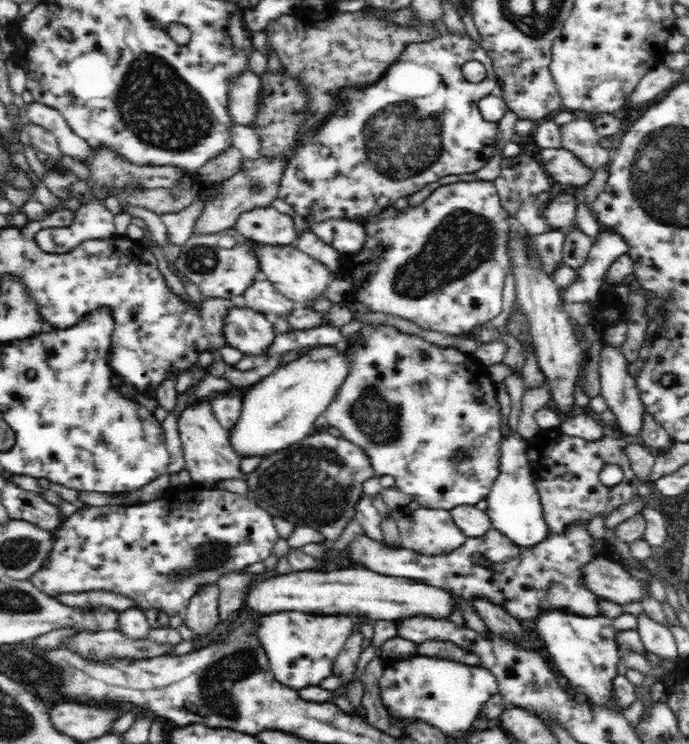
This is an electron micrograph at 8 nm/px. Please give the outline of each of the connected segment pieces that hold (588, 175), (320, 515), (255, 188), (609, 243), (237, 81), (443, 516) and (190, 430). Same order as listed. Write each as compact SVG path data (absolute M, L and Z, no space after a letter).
M539 148L538 154L547 174L562 185L584 187L594 175L566 148Z
M326 431L313 433L293 444L278 462L272 462L272 458L264 457L246 474L248 498L273 517L312 526L328 541L336 541L354 518L354 505L363 492L362 484L375 476L363 450L344 437Z
M264 157L251 160L245 158L240 170L224 182L225 190L219 199L206 203L198 218L194 221L191 236L214 234L230 229L236 217L245 210L260 206L270 205L278 197L278 186L282 178L283 169L286 168L282 161L265 159Z
M611 231L599 232L585 264L576 269L570 286L558 290L559 297L568 303L589 302L598 298L599 288L606 280L608 270L622 254L628 254L628 247L620 235Z
M249 66L236 71L227 78L226 110L234 123L250 126L259 104L260 77Z
M402 509L395 519L402 537L401 548L420 554L448 554L467 539L446 509Z
M206 399L201 402L190 402L188 407L180 412L177 423L185 468L190 473L193 486L198 485L203 490L210 490L214 489L216 482L220 480L242 478L240 458L229 446L228 431L215 417Z

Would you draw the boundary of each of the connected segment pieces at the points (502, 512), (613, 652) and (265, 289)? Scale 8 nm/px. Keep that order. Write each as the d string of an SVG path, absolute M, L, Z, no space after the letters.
M510 425L508 426L508 434L501 436L498 443L497 468L499 468L499 473L492 483L488 496L485 496L485 500L488 502L486 514L489 516L493 528L506 536L512 544L524 550L536 547L536 544L544 542L548 536L539 496L532 480L532 469L526 458L527 442L520 432L512 430Z
M547 608L542 609L537 614L536 620L532 622L532 626L538 631L539 636L546 643L546 648L551 654L553 665L558 667L560 673L570 681L570 684L576 687L578 692L584 694L587 698L596 703L604 705L604 707L616 707L611 700L611 683L614 676L618 674L618 665L621 661L619 648L615 642L616 630L613 621L606 616L581 616L576 612L569 612L567 609Z
M263 277L254 279L241 295L246 300L246 307L263 314L274 313L283 316L297 305Z

